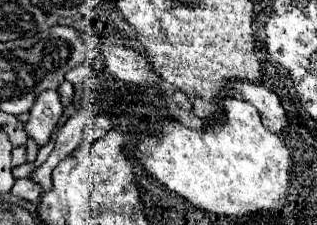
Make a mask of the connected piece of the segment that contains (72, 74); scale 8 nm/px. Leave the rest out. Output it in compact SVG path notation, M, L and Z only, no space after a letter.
M78 65L78 67L74 67L74 69L70 69L68 73L66 73L66 81L70 81L70 83L82 83L86 77L88 77L88 73L90 73L90 69L86 67L86 65Z

